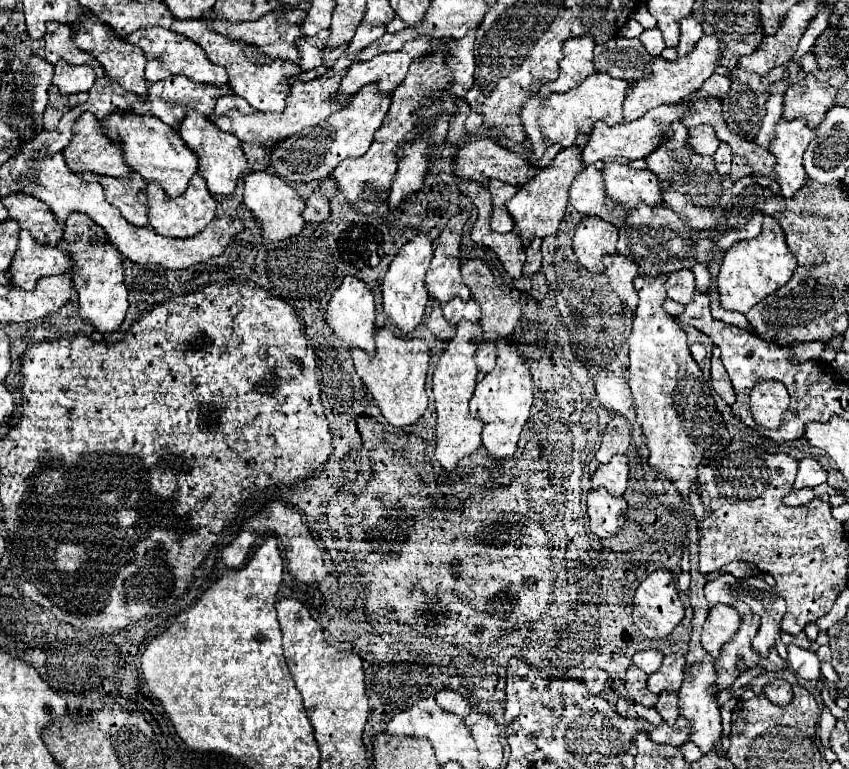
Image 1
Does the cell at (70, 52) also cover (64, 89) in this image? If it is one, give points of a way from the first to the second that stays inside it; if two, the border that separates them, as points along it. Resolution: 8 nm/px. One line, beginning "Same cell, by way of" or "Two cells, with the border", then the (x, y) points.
Two cells, with the border (54, 66), (60, 60), (64, 60), (69, 65), (91, 65), (95, 75), (97, 75), (97, 79)

